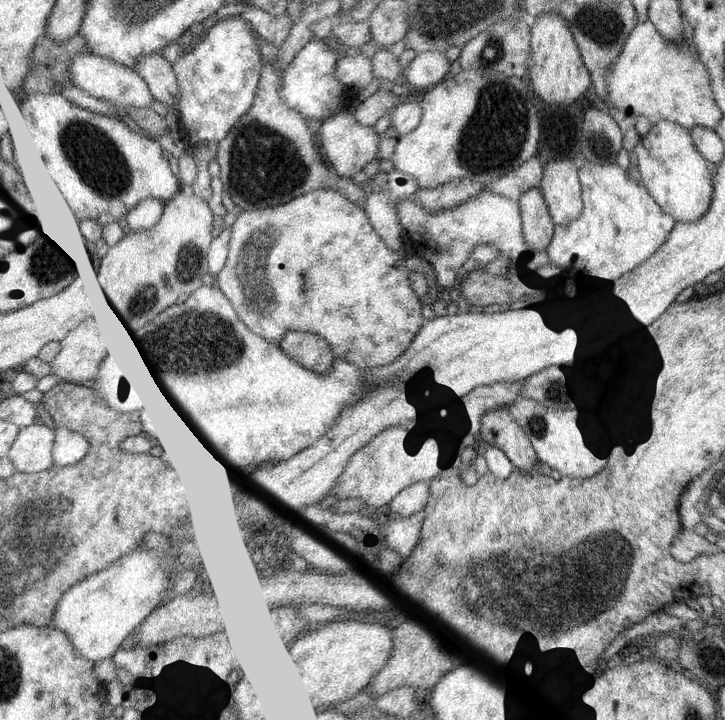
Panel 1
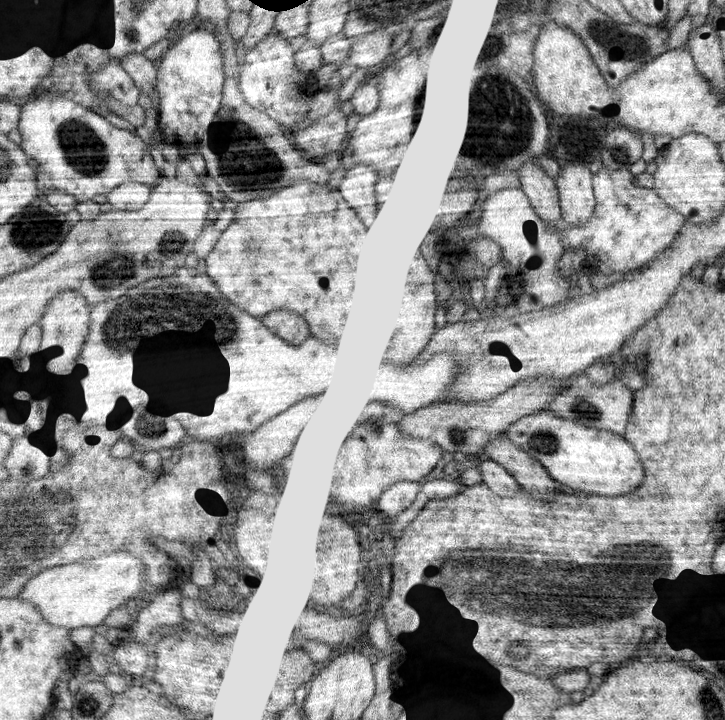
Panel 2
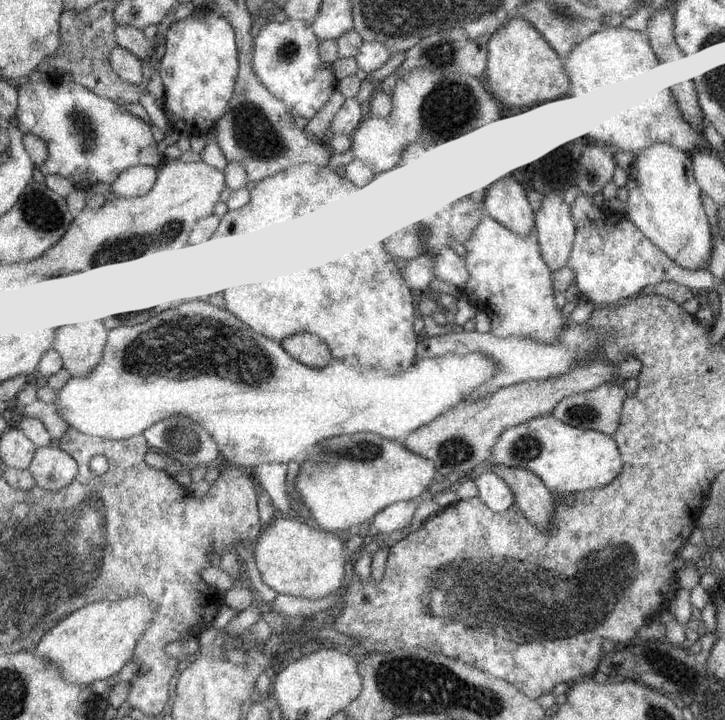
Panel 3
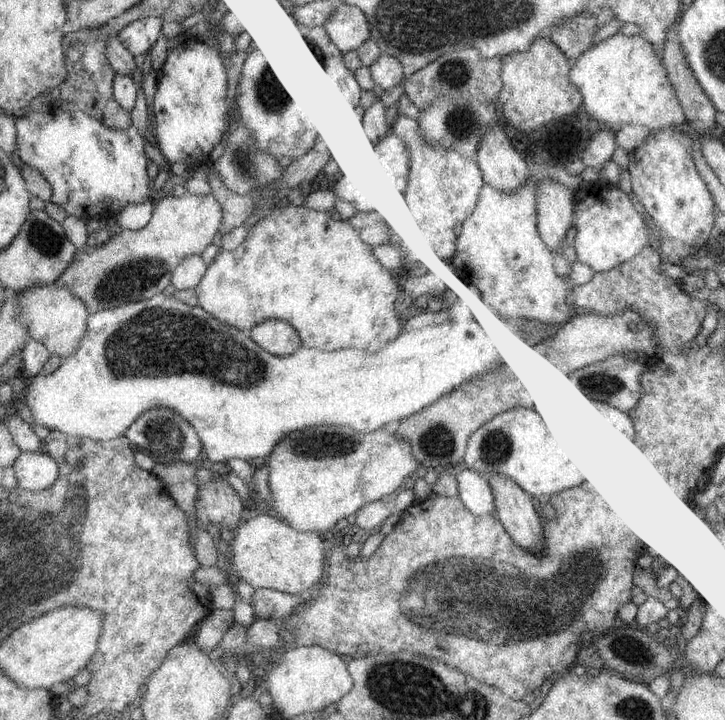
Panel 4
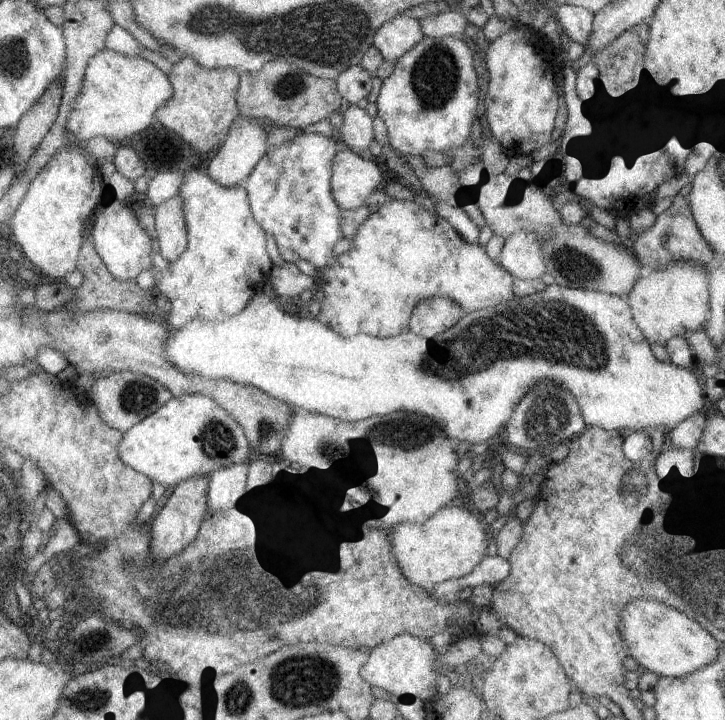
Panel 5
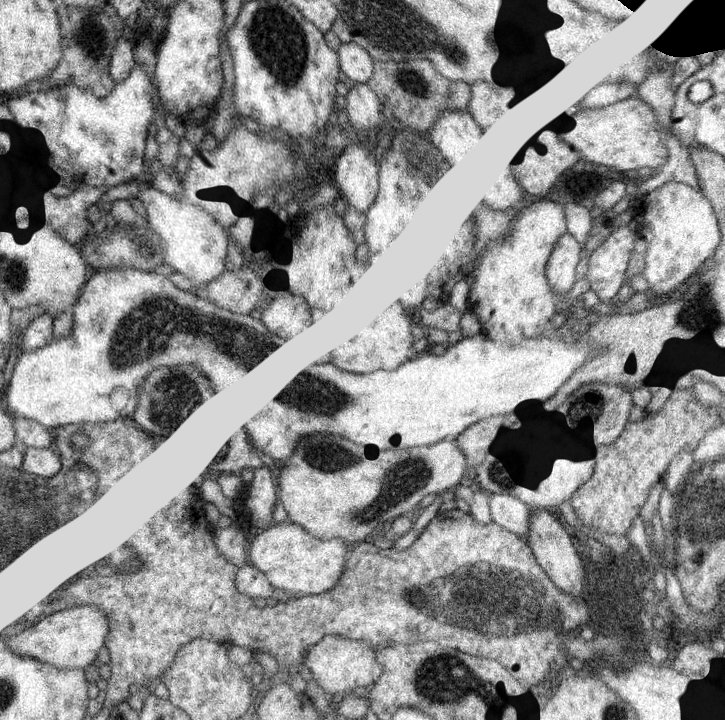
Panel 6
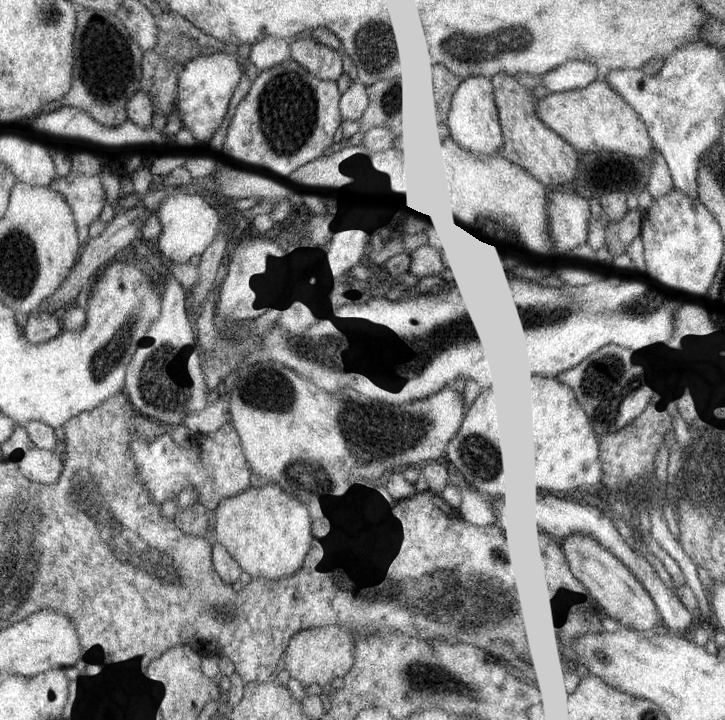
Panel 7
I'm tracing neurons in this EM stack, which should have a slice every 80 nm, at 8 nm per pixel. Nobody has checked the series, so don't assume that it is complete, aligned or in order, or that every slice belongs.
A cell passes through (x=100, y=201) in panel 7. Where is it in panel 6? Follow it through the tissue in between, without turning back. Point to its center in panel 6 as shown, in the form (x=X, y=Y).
(x=66, y=215)

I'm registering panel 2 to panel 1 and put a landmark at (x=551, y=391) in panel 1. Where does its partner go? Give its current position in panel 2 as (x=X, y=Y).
(x=567, y=406)

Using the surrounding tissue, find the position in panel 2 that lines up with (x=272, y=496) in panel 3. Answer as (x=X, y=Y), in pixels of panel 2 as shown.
(x=238, y=467)

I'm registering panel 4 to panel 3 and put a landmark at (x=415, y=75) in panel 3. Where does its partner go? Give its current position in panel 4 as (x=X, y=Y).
(x=434, y=89)

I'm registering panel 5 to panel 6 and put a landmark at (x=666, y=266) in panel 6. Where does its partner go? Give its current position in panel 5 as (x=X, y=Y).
(x=63, y=259)

